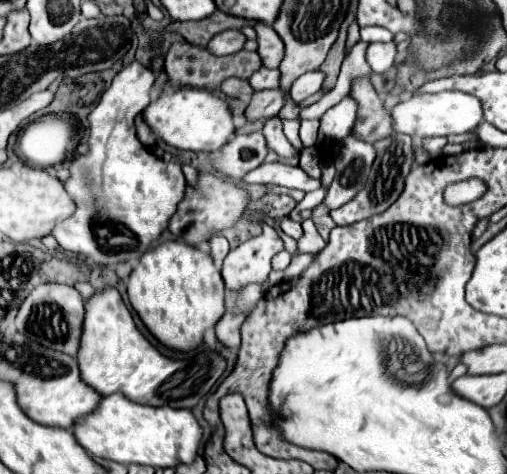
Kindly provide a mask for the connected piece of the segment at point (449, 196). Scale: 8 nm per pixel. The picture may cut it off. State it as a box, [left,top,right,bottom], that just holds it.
[444,179,486,205]

